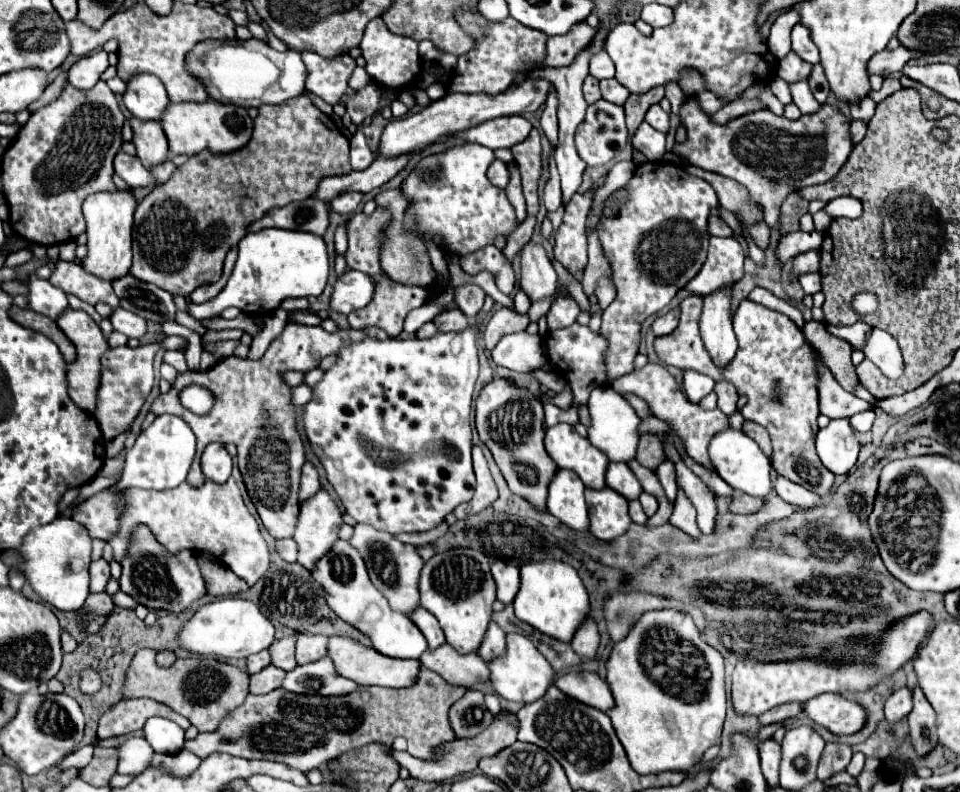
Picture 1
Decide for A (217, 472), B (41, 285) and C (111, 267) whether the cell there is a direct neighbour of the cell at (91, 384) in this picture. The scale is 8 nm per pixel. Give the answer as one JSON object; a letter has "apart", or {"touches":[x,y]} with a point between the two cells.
{"A":"apart","B":{"touches":[62,313]},"C":"apart"}

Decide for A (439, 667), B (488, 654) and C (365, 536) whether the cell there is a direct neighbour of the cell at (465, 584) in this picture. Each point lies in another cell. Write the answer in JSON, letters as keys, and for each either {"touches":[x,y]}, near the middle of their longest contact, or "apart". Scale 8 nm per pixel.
{"A":{"touches":[457,650]},"B":{"touches":[484,636]},"C":{"touches":[418,585]}}

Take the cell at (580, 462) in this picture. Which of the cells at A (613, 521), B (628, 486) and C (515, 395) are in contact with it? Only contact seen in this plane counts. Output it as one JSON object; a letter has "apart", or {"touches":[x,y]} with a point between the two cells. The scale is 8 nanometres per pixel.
{"A":{"touches":[594,489]},"B":{"touches":[605,474]},"C":{"touches":[547,451]}}

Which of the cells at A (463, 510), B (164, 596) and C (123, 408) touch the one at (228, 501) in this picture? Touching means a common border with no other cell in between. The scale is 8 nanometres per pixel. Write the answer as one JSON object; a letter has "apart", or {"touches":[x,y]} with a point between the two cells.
{"A":"apart","B":{"touches":[155,539]},"C":"apart"}

